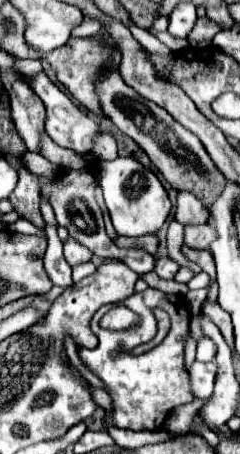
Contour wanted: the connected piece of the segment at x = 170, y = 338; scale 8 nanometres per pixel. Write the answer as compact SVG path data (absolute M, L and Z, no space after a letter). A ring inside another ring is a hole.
M147 289L143 293L133 293L129 299L122 302L123 305L139 315L139 321L125 329L125 331L109 331L99 325L101 317L113 307L113 305L103 305L95 317L91 319L91 331L97 335L99 345L89 351L89 349L79 349L81 361L107 385L109 395L113 399L113 419L117 427L123 429L159 429L167 415L177 407L185 405L195 399L191 391L191 379L189 373L185 371L185 343L189 337L189 309L185 305L183 297L177 295L167 295L157 289ZM157 307L165 309L171 317L171 333L163 339L157 349L143 353L143 355L131 355L129 349L151 341L157 333L157 321L153 310Z

